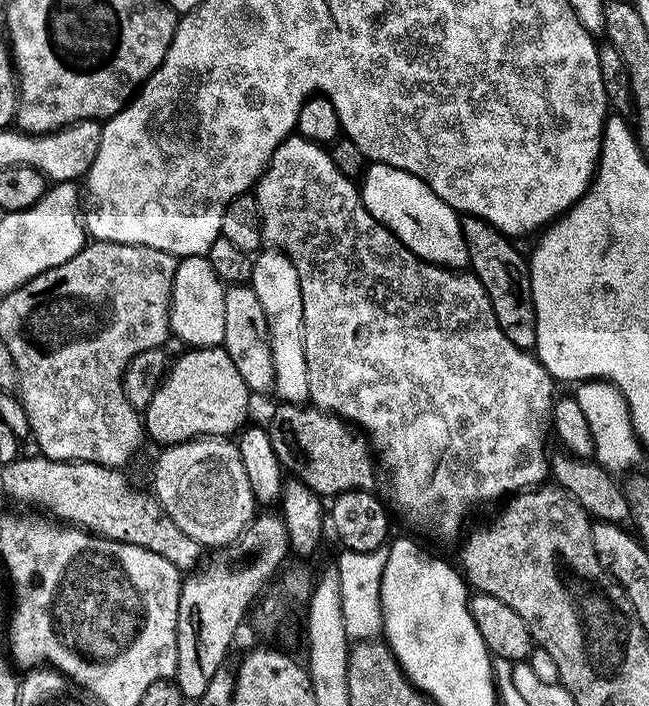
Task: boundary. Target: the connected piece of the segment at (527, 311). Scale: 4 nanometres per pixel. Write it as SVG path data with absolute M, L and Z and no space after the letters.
M465 215L461 219L460 229L466 242L469 269L479 278L490 298L501 330L514 346L533 349L536 345L536 311L533 306L531 269L525 255L523 258L504 233L476 216Z

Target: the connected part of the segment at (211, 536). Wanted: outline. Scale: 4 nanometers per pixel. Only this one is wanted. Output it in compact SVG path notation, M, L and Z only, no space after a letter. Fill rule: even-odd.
M201 437L186 443L165 447L154 464L152 494L165 517L204 548L224 547L232 544L238 534L247 531L258 505L242 465L239 447L219 437Z

